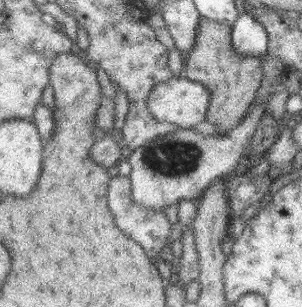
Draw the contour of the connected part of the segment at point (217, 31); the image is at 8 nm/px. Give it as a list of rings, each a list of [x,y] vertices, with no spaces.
[[[202,17],[197,24],[197,33],[191,51],[184,58],[185,76],[191,81],[202,84],[208,89],[210,103],[206,114],[207,124],[212,124],[216,135],[227,134],[244,119],[249,105],[255,100],[257,90],[261,87],[263,68],[261,58],[243,57],[233,51],[231,27],[221,22]]]

